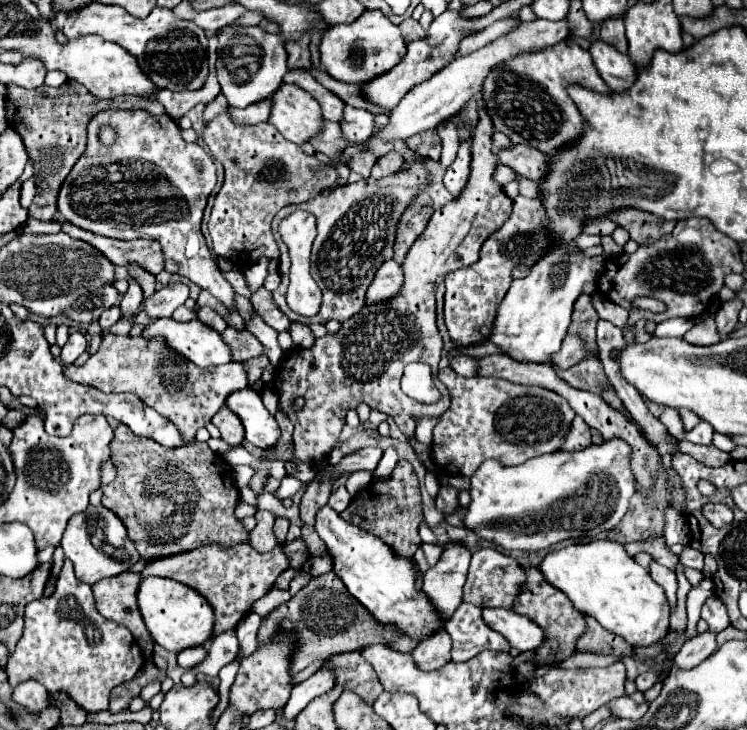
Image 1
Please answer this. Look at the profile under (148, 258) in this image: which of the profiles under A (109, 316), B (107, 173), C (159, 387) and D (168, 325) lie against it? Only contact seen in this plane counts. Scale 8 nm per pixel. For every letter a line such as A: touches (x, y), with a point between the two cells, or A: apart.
A: apart
B: touches (120, 239)
C: apart
D: apart

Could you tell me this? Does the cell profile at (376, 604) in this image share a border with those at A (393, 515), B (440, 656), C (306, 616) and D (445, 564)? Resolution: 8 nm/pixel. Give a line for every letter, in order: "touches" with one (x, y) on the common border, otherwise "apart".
A: touches (375, 536)
B: touches (431, 633)
C: touches (365, 606)
D: touches (432, 604)

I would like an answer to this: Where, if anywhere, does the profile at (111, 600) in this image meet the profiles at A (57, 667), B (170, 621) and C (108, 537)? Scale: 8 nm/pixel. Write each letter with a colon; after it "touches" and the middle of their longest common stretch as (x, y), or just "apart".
A: touches (117, 623)
B: touches (141, 613)
C: touches (109, 577)

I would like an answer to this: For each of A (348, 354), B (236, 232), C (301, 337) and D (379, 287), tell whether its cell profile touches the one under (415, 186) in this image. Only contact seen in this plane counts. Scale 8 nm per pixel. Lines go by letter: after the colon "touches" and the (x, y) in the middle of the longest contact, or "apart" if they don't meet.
A: touches (353, 315)
B: touches (272, 232)
C: touches (301, 322)
D: touches (373, 279)

